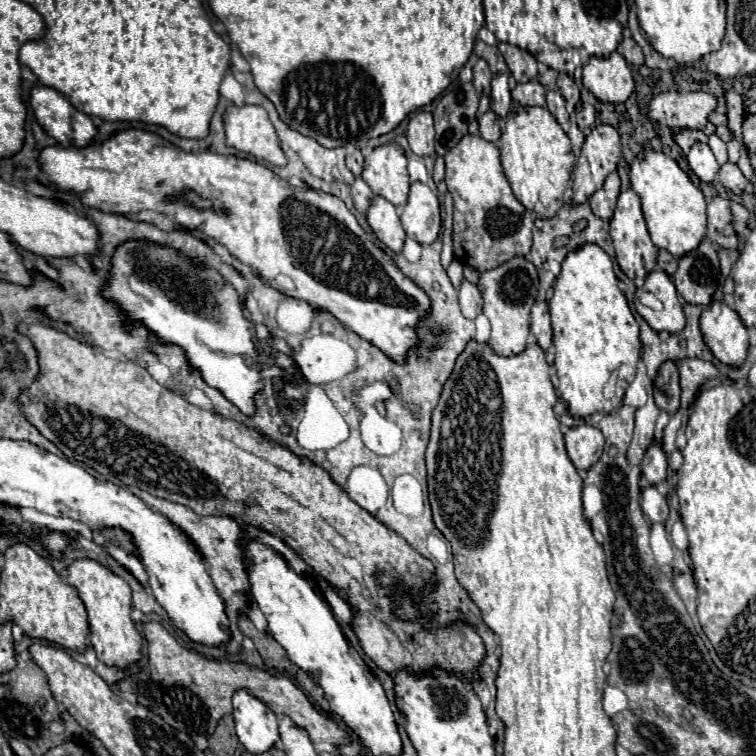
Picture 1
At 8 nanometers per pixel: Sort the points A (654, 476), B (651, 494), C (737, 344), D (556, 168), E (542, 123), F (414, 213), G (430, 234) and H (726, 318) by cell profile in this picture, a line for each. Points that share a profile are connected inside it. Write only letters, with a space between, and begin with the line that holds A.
A
B
C H
D E
F G

